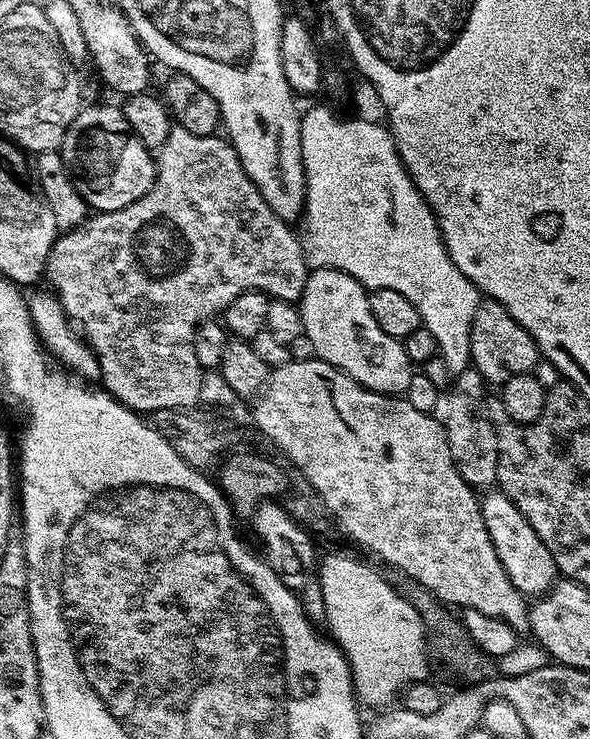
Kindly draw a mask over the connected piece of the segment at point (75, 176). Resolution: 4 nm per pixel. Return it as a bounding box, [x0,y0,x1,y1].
[59,104,156,212]

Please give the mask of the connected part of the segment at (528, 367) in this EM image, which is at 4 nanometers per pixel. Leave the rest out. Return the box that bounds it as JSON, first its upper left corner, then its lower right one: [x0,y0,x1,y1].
[470,299,542,385]

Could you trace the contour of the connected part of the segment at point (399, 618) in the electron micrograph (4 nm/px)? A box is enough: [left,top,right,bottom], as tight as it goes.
[318,556,429,705]

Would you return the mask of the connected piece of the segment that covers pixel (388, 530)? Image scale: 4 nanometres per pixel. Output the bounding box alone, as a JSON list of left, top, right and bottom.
[255,358,529,634]

